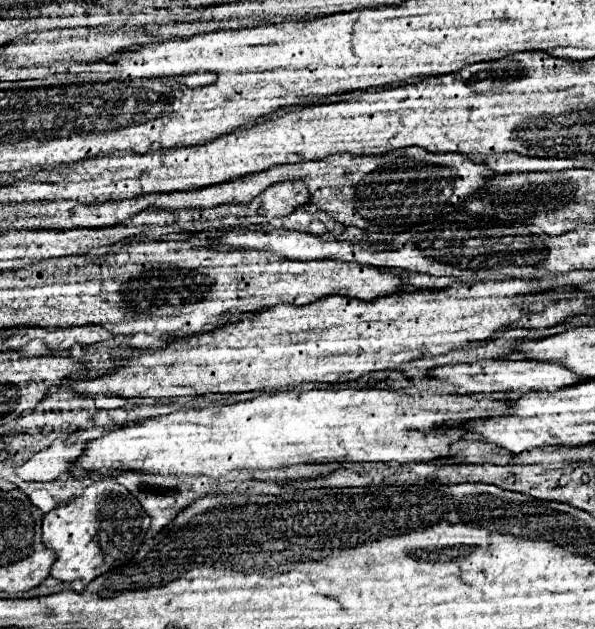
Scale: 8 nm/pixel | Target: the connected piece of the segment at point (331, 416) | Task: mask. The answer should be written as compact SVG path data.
M343 389L343 391L277 391L271 395L259 395L251 401L233 403L233 405L221 405L221 407L203 407L203 409L189 409L189 411L177 411L169 415L159 415L145 419L143 423L131 423L113 431L107 431L103 437L97 437L93 441L85 443L83 455L77 457L73 463L79 469L85 471L101 471L101 469L129 469L133 473L147 473L147 475L171 475L171 477L183 477L183 475L211 475L211 477L223 477L237 469L279 469L295 463L325 463L325 461L383 461L383 463L419 463L419 461L433 461L449 455L449 445L455 443L463 433L461 429L449 429L445 431L443 425L447 421L467 421L477 417L493 417L493 415L505 415L507 407L505 401L493 401L493 399L481 399L475 401L471 397L463 395L447 395L447 393L421 393L421 395L397 395L393 391L385 389Z

